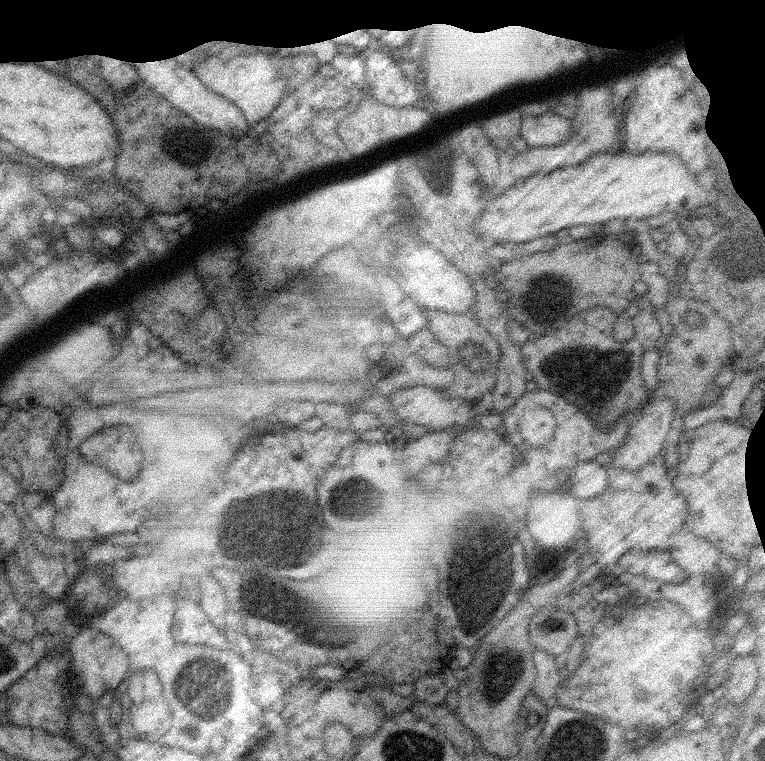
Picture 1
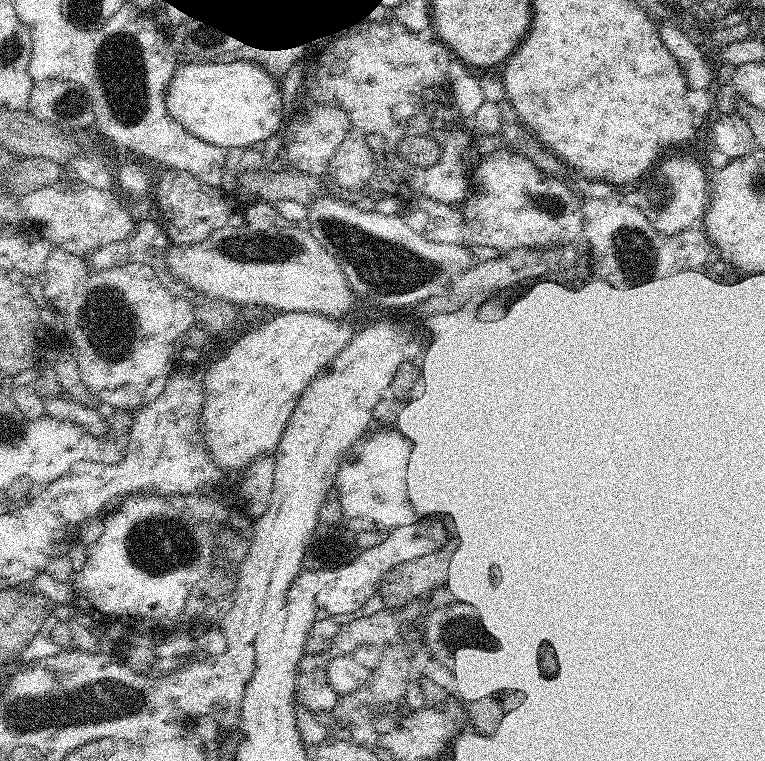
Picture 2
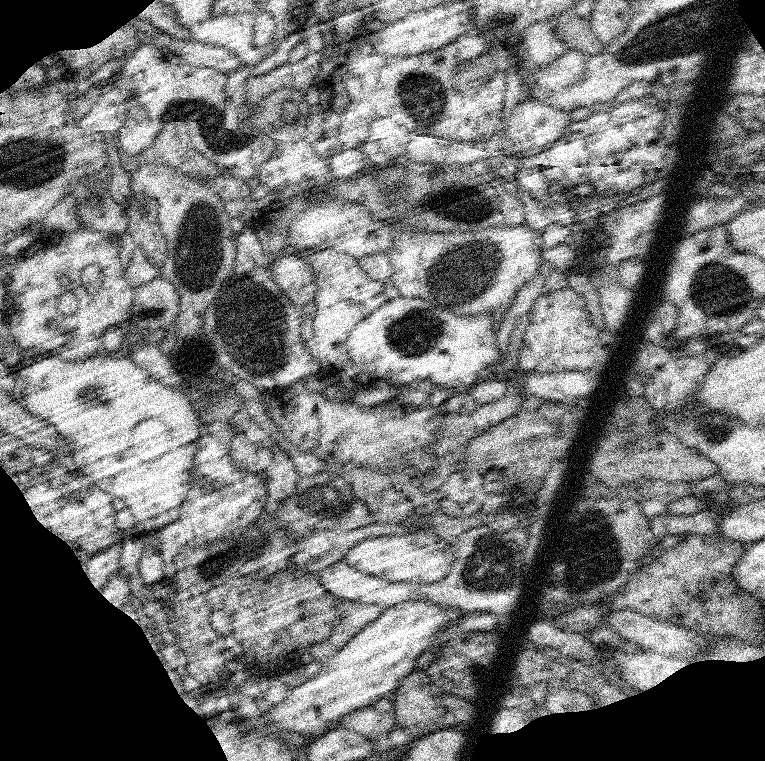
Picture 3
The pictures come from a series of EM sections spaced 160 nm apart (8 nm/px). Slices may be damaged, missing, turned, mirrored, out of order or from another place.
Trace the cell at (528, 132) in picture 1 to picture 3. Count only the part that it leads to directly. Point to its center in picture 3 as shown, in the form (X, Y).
(340, 746)

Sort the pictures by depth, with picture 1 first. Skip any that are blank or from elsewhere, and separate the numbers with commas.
1, 3, 2

